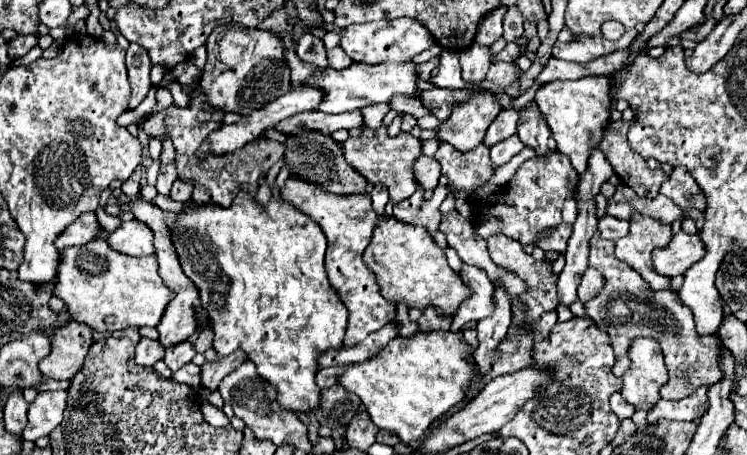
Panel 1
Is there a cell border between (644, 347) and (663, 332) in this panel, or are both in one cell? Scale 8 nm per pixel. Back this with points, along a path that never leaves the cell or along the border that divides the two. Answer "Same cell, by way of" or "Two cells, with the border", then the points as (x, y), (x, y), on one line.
Two cells, with the border (628, 357), (629, 345), (632, 343), (632, 340), (641, 337), (657, 340), (664, 353), (669, 374), (668, 383), (660, 390), (662, 399)

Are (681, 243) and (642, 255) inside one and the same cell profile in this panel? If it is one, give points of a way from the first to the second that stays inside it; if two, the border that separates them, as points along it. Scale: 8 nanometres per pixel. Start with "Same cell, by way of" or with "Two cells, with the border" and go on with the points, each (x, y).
Two cells, with the border (672, 277), (656, 272), (656, 269), (653, 267), (652, 252), (658, 248), (665, 248), (665, 245), (668, 245), (669, 241), (672, 240), (673, 235)

